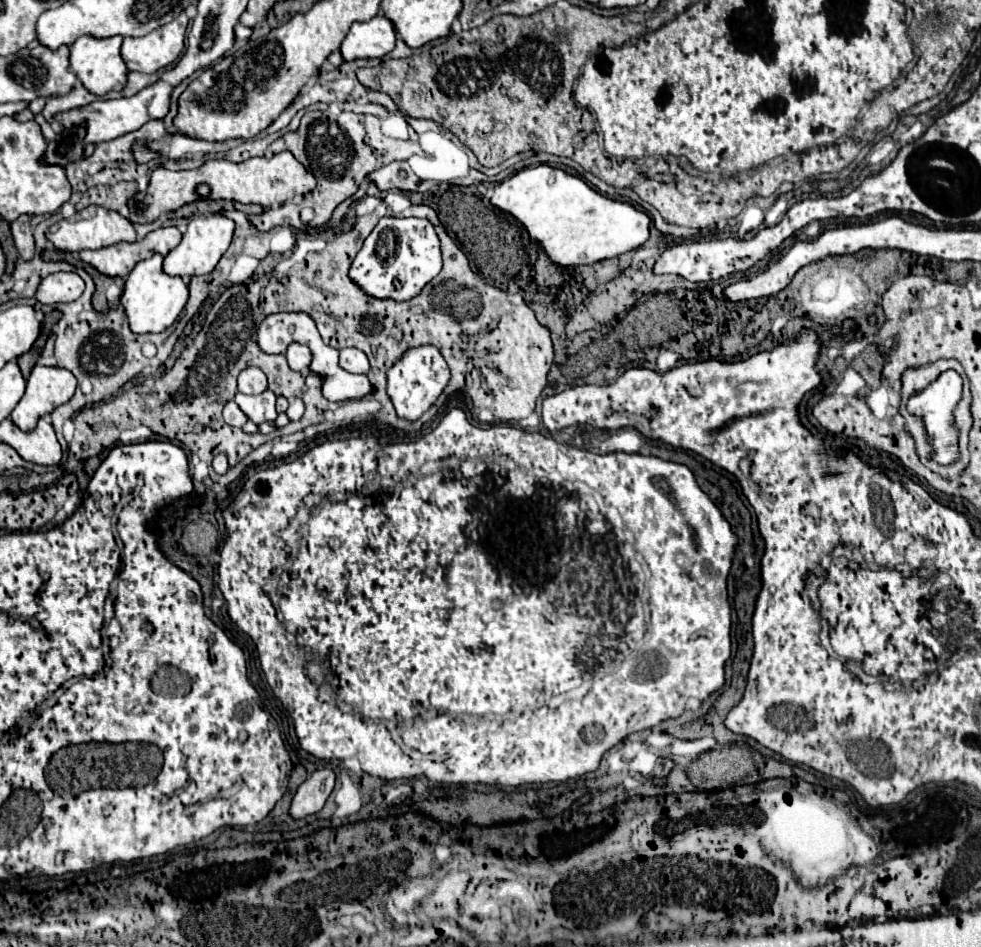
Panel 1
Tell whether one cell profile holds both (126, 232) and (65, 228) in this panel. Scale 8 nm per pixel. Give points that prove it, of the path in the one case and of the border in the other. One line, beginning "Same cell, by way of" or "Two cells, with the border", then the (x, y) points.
Same cell, by way of (91, 241)

